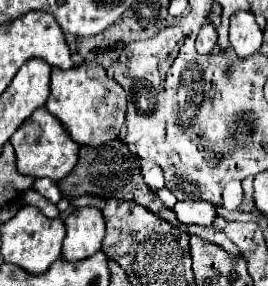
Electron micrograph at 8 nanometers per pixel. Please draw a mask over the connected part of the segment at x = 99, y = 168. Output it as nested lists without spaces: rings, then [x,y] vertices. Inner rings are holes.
[[[119,138],[103,144],[103,146],[81,146],[79,150],[79,162],[77,166],[71,170],[69,176],[65,176],[63,180],[57,182],[59,190],[63,192],[63,196],[83,196],[83,194],[95,194],[95,196],[103,196],[103,198],[123,198],[123,200],[133,200],[141,206],[145,206],[147,210],[153,210],[159,218],[167,220],[169,224],[189,232],[189,234],[197,234],[203,240],[211,240],[215,244],[219,244],[221,248],[229,250],[233,256],[239,256],[239,250],[233,242],[229,242],[229,238],[225,238],[225,234],[221,230],[215,230],[211,226],[183,226],[175,212],[167,206],[163,206],[163,202],[157,198],[155,192],[149,190],[149,186],[143,182],[141,176],[141,168],[139,168],[139,158],[127,148],[127,144],[123,144]]]

